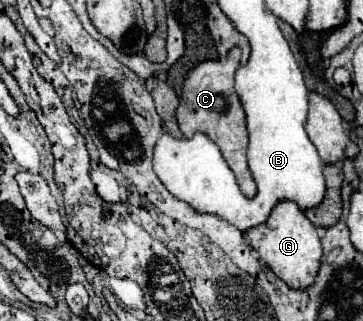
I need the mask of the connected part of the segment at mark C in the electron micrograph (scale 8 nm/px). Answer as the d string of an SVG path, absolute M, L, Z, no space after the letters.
M234 46L226 60L204 60L196 64L184 82L184 94L180 98L180 106L176 110L178 126L186 138L190 138L194 132L204 132L210 140L214 140L228 166L236 174L238 186L244 196L252 198L256 194L256 182L248 170L246 164L246 146L248 146L248 134L246 134L246 116L240 104L240 98L234 90L234 72L240 64L240 50Z

